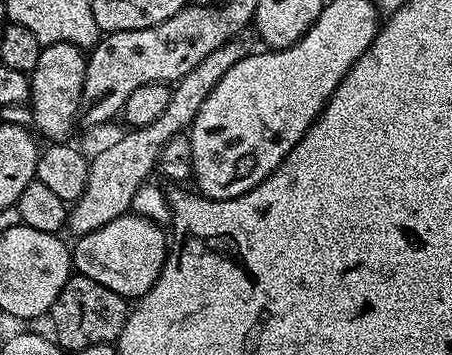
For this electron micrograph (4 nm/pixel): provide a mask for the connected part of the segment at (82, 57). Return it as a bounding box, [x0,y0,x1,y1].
[29,42,87,142]

